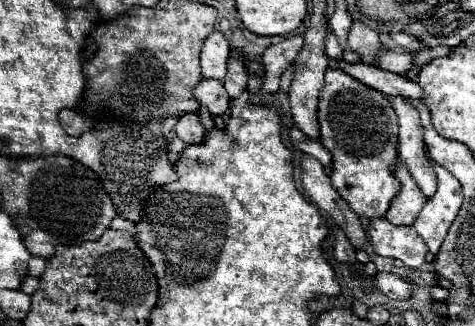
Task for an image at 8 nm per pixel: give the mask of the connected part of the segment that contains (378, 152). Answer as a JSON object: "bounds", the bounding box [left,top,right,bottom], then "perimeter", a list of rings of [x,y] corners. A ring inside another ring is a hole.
{"bounds":[319,69,401,219],"perimeter":[[[327,69],[325,87],[319,95],[319,129],[321,143],[331,153],[331,183],[349,203],[349,207],[365,219],[383,217],[391,199],[401,191],[395,179],[397,155],[397,115],[387,103],[387,95],[375,91],[341,69]]]}

